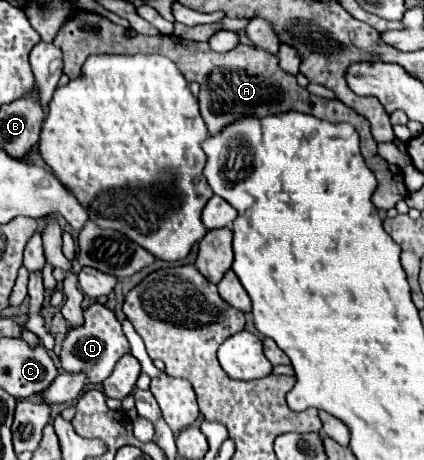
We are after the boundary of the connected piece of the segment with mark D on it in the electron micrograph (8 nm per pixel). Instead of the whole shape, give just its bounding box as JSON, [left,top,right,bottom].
[59,303,131,385]

